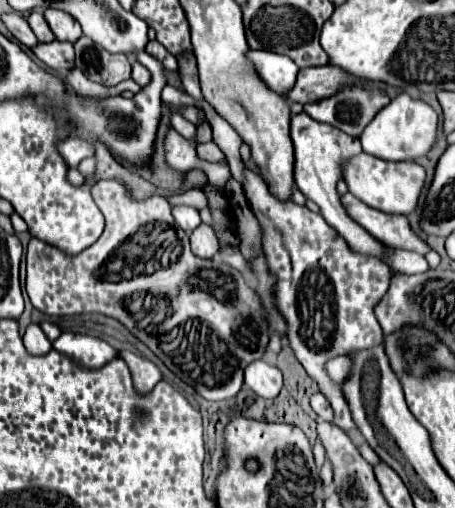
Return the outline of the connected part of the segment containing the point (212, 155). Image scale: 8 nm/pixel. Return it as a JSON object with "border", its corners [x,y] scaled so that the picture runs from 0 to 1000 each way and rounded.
{"border":[[[455,280],[455,283],[442,283],[433,291],[433,303],[437,311],[455,315],[455,319],[499,319],[495,315],[495,303],[481,295],[481,287],[473,280]]]}

